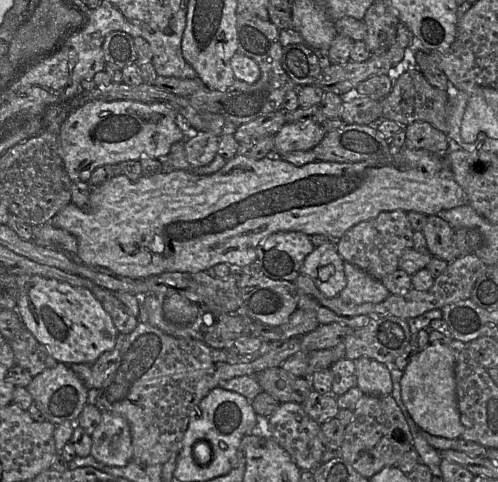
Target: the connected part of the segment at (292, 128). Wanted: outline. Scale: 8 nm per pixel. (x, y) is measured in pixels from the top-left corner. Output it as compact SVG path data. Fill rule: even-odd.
M287 122L274 135L273 155L312 150L325 136L325 129L313 122Z

